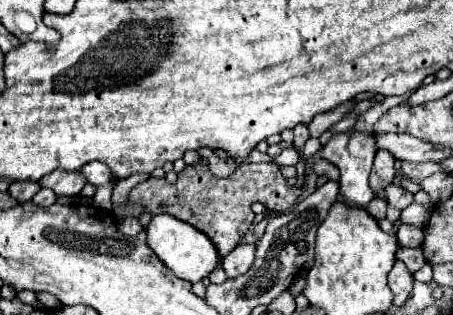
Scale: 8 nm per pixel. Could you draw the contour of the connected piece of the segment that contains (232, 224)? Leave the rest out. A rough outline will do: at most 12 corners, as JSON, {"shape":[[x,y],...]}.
{"shape":[[209,162],[177,182],[139,182],[117,220],[175,216],[229,254],[253,224],[253,202],[287,212],[303,194],[277,164]]}

